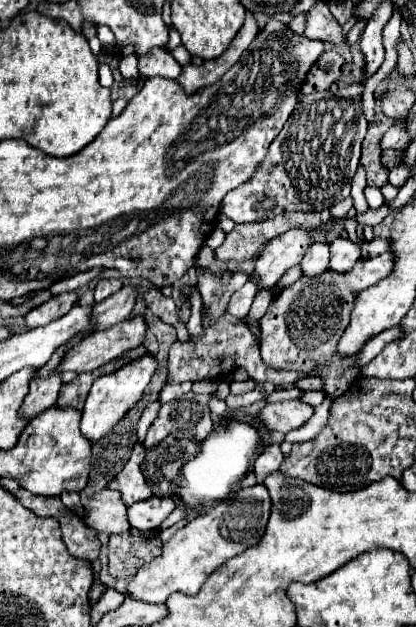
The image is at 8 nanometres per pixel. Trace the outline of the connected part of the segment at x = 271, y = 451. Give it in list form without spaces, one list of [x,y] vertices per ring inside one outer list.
[[[277,443],[265,447],[265,451],[257,457],[255,467],[253,467],[253,473],[255,473],[255,477],[257,477],[257,483],[263,483],[269,473],[277,471],[281,461],[283,461],[283,453],[281,453],[281,449],[279,449]]]

